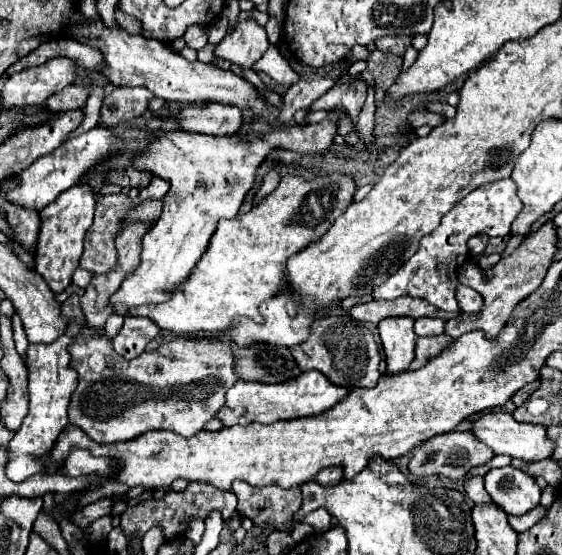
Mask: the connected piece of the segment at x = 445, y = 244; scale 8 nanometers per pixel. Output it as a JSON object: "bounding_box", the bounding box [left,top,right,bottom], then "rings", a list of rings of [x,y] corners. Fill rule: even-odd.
{"bounding_box":[373,178,523,314],"rings":[[[503,178],[491,184],[483,184],[465,198],[461,198],[441,220],[441,224],[429,232],[421,244],[419,250],[397,268],[383,284],[373,286],[373,298],[375,300],[393,300],[399,296],[413,296],[423,298],[437,306],[439,310],[455,312],[459,314],[461,308],[455,298],[455,290],[461,284],[459,280],[459,268],[469,258],[469,238],[475,234],[487,234],[487,236],[507,236],[511,230],[513,220],[521,212],[523,204],[517,196],[517,186],[511,178]]]}

